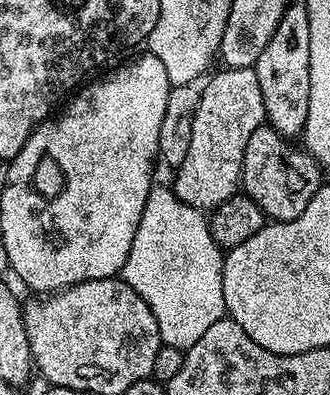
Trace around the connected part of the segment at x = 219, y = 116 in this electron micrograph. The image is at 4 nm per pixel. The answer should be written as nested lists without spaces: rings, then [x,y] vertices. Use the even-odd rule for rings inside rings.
[[[223,67],[210,81],[205,81],[196,118],[192,118],[192,143],[184,162],[173,173],[172,190],[188,206],[213,210],[239,191],[242,182],[244,146],[252,130],[263,127],[266,119],[260,82],[253,68]]]

